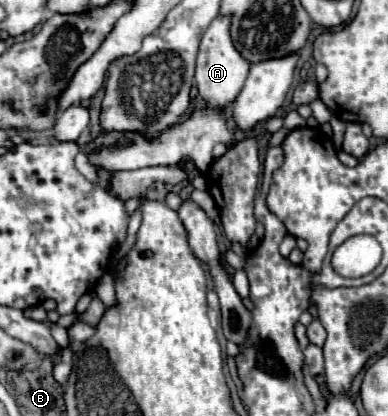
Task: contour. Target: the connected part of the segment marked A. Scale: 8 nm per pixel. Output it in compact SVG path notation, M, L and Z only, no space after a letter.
M214 17L214 21L208 25L200 39L200 49L198 49L198 61L196 61L196 87L198 93L204 97L204 101L212 107L228 107L236 95L240 93L246 75L248 75L250 63L234 49L234 43L230 41L230 17Z

